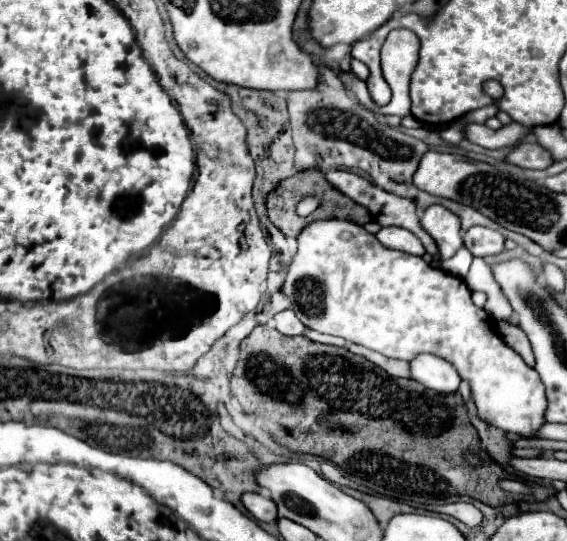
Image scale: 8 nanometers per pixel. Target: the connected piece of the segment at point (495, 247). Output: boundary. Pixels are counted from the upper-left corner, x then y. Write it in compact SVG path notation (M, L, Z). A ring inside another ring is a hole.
M472 226L464 232L464 246L470 250L472 256L492 256L504 250L504 236L492 228Z

